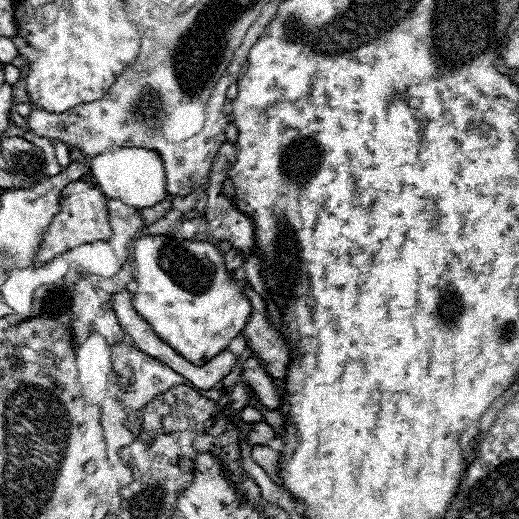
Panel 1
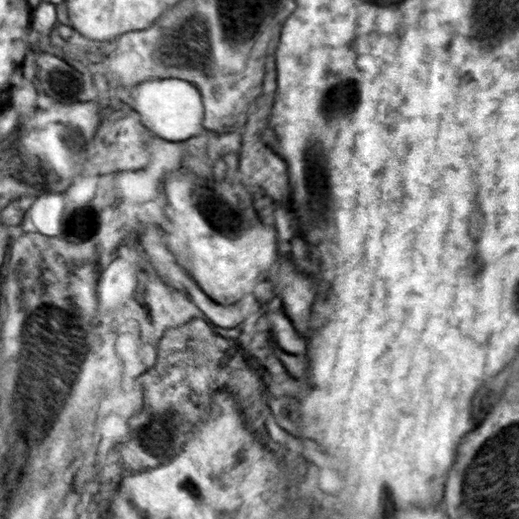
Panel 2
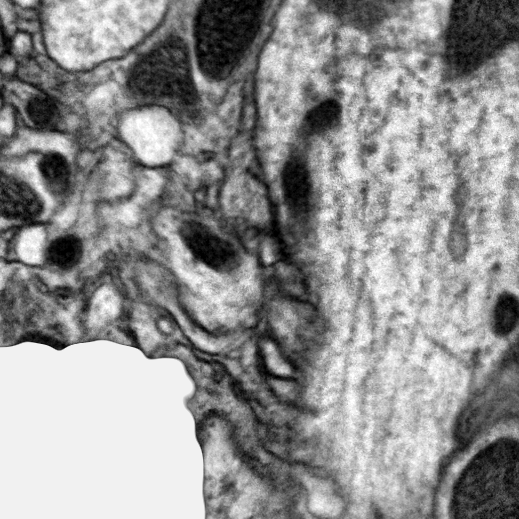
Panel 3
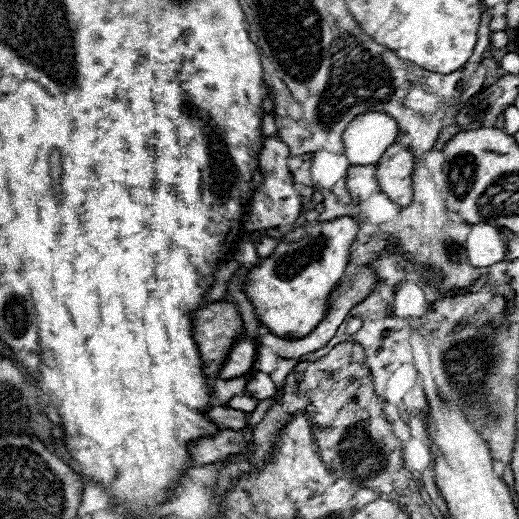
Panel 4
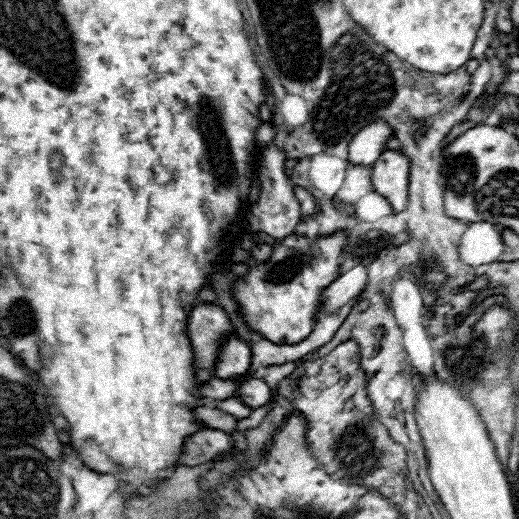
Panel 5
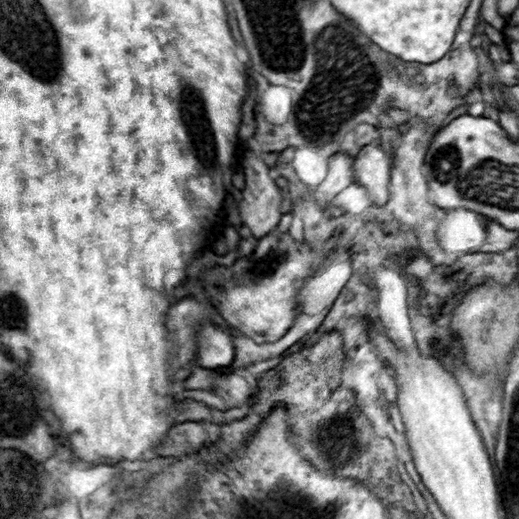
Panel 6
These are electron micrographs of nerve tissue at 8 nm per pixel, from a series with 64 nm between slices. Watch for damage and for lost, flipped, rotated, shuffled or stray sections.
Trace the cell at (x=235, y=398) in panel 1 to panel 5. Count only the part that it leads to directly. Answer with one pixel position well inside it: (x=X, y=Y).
(x=254, y=392)

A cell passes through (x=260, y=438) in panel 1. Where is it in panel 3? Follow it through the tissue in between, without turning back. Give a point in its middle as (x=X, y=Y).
(x=274, y=414)

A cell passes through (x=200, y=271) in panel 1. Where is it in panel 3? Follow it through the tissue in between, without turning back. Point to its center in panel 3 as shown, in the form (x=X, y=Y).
(x=219, y=283)

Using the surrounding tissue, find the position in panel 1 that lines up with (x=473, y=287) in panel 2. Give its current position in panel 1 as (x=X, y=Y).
(x=451, y=327)

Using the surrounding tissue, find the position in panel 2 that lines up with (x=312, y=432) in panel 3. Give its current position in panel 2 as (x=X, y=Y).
(x=325, y=409)

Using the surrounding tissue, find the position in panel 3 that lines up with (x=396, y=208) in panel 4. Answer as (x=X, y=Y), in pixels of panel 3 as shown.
(x=122, y=208)

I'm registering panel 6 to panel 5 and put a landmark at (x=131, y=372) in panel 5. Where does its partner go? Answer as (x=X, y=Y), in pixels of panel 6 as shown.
(x=117, y=364)

